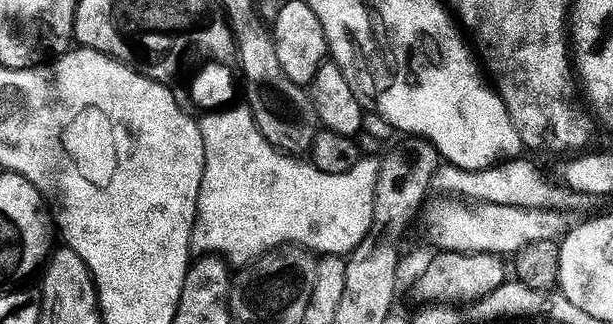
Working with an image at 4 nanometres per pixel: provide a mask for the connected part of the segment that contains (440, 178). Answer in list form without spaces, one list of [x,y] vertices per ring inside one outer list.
[[[510,160],[506,163],[496,163],[493,168],[485,170],[465,170],[458,166],[444,163],[433,178],[433,190],[443,192],[445,196],[460,196],[468,201],[480,204],[483,202],[499,204],[500,206],[515,206],[531,208],[532,210],[566,211],[569,207],[568,191],[559,192],[547,186],[540,174],[526,160]]]

